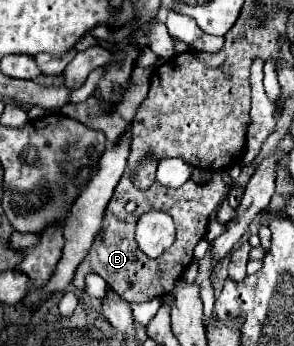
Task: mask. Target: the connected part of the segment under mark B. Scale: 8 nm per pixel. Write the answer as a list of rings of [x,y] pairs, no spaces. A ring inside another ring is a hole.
[[[223,170],[215,172],[213,180],[209,184],[197,184],[197,182],[189,180],[189,182],[185,182],[179,188],[167,188],[167,186],[163,186],[163,184],[159,184],[155,180],[151,188],[139,190],[139,188],[135,188],[131,184],[129,174],[125,172],[121,176],[119,184],[115,186],[111,202],[105,208],[105,218],[103,218],[103,224],[101,224],[101,232],[97,234],[97,238],[95,238],[91,250],[87,252],[87,256],[83,258],[81,266],[75,270],[73,286],[75,288],[83,288],[85,276],[93,272],[93,274],[99,274],[115,290],[115,294],[119,294],[127,302],[147,302],[151,298],[161,298],[161,296],[169,294],[171,288],[173,288],[173,282],[177,280],[177,276],[193,260],[193,248],[207,232],[209,214],[219,204],[219,200],[223,196],[227,196],[229,188],[227,188],[227,184],[223,182],[221,176],[223,176]],[[129,200],[137,202],[137,210],[133,214],[125,212],[125,204]],[[149,210],[167,212],[175,220],[175,228],[177,228],[177,238],[175,238],[173,246],[167,248],[163,252],[163,256],[159,256],[155,260],[147,258],[137,248],[137,242],[133,238],[137,218],[141,214],[149,212]]]

